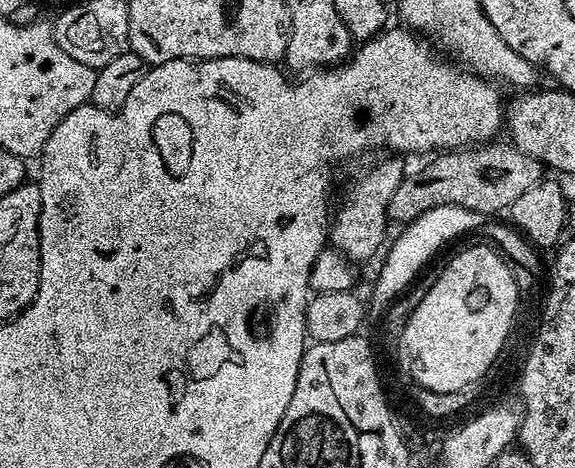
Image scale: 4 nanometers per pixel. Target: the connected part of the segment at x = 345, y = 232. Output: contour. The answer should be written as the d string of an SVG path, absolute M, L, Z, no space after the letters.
M403 159L384 160L381 164L376 164L352 189L348 192L348 197L344 200L344 205L340 209L335 209L330 220L330 244L337 248L340 253L348 257L353 262L368 260L380 248L380 243L384 240L384 231L390 227L388 218L388 203L394 190L405 178L406 167Z

